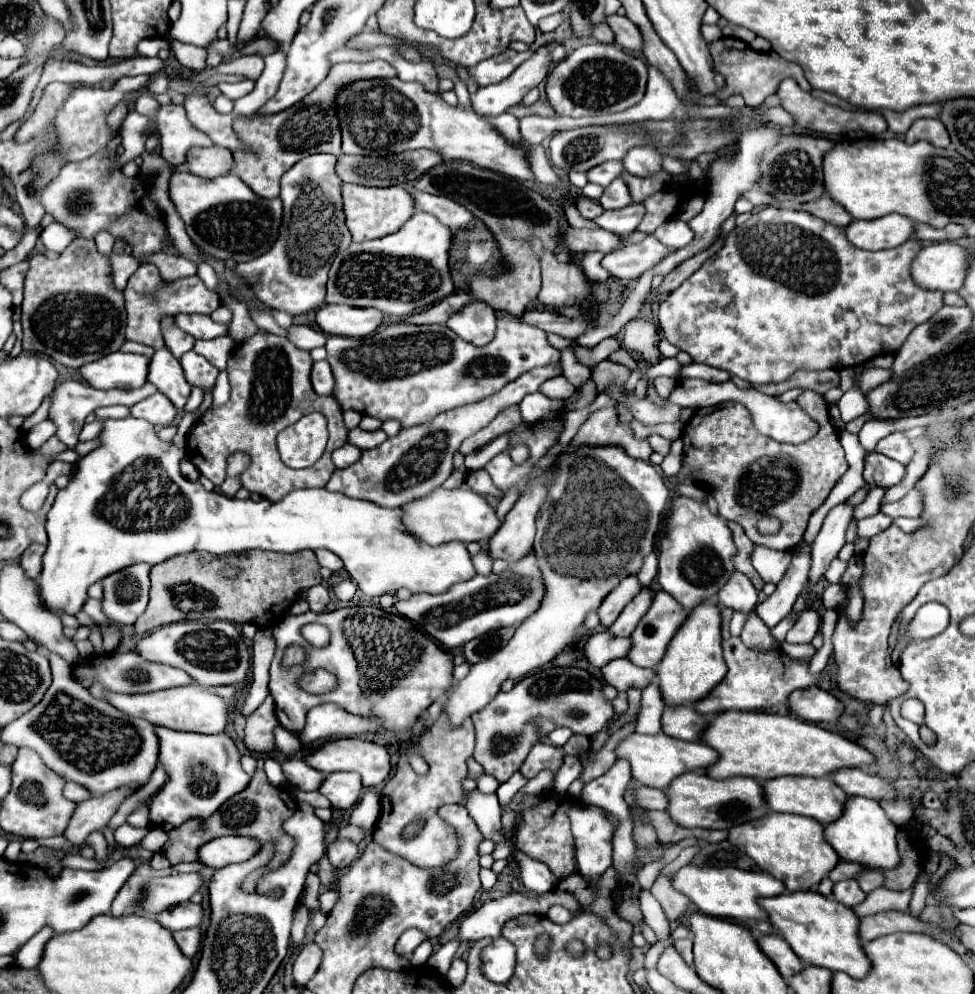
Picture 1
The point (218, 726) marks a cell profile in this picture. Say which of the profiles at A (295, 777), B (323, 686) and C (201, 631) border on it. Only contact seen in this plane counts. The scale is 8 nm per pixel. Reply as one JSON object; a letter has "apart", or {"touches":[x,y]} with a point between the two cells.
{"A":"apart","B":"apart","C":{"touches":[201,685]}}

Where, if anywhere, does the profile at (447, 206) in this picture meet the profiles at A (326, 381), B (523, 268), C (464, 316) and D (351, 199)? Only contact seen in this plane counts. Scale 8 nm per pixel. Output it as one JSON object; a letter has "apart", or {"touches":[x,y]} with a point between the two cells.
{"A":"apart","B":{"touches":[437,194]},"C":"apart","D":{"touches":[414,199]}}

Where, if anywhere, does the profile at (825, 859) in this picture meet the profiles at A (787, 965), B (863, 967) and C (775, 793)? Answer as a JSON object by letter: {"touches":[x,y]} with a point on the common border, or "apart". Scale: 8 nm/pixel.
{"A":"apart","B":{"touches":[805,890]},"C":{"touches":[799,814]}}

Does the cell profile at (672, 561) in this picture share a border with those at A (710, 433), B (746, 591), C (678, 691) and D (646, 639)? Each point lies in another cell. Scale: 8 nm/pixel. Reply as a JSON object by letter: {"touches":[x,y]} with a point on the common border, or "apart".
{"A":{"touches":[719,515]},"B":{"touches":[726,584]},"C":{"touches":[702,603]},"D":{"touches":[674,597]}}

